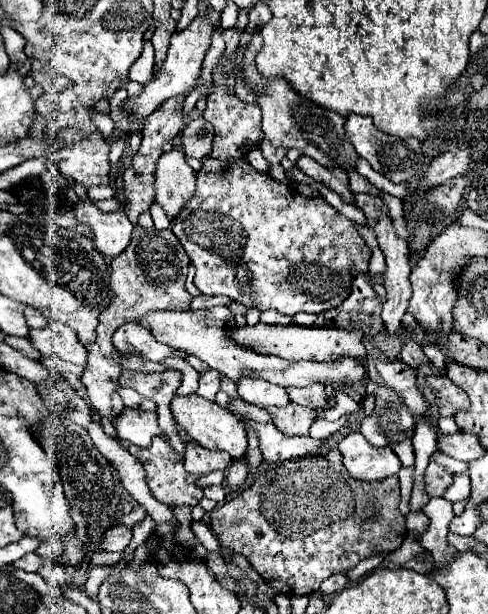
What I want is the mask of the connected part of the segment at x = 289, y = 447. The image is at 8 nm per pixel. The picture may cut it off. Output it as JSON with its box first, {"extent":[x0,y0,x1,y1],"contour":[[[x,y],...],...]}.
{"extent":[249,421,323,463],"contour":[[[249,421],[251,429],[255,429],[259,439],[259,449],[263,455],[263,461],[277,463],[277,461],[289,461],[305,455],[319,453],[323,441],[315,441],[311,437],[285,437],[273,423],[255,423]]]}

